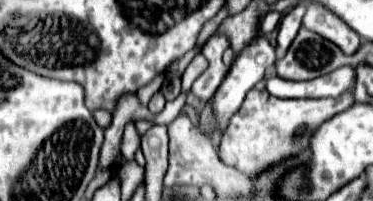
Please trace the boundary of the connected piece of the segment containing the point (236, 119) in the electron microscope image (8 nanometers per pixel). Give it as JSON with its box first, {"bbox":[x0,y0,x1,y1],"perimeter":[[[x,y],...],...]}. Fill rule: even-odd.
{"bbox":[219,89,353,177],"perimeter":[[[251,89],[241,105],[241,111],[235,111],[233,119],[229,119],[229,127],[223,131],[219,157],[225,165],[255,177],[267,165],[307,149],[313,131],[353,103],[353,91],[335,99],[277,99],[267,91]]]}

